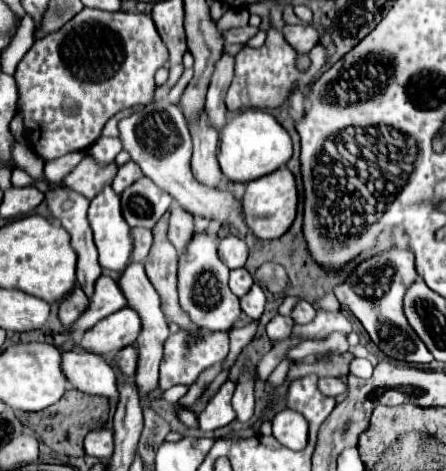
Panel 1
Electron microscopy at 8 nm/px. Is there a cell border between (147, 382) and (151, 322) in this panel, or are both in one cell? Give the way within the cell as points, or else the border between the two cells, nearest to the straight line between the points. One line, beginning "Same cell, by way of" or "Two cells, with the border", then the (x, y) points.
Same cell, by way of (152, 352)

